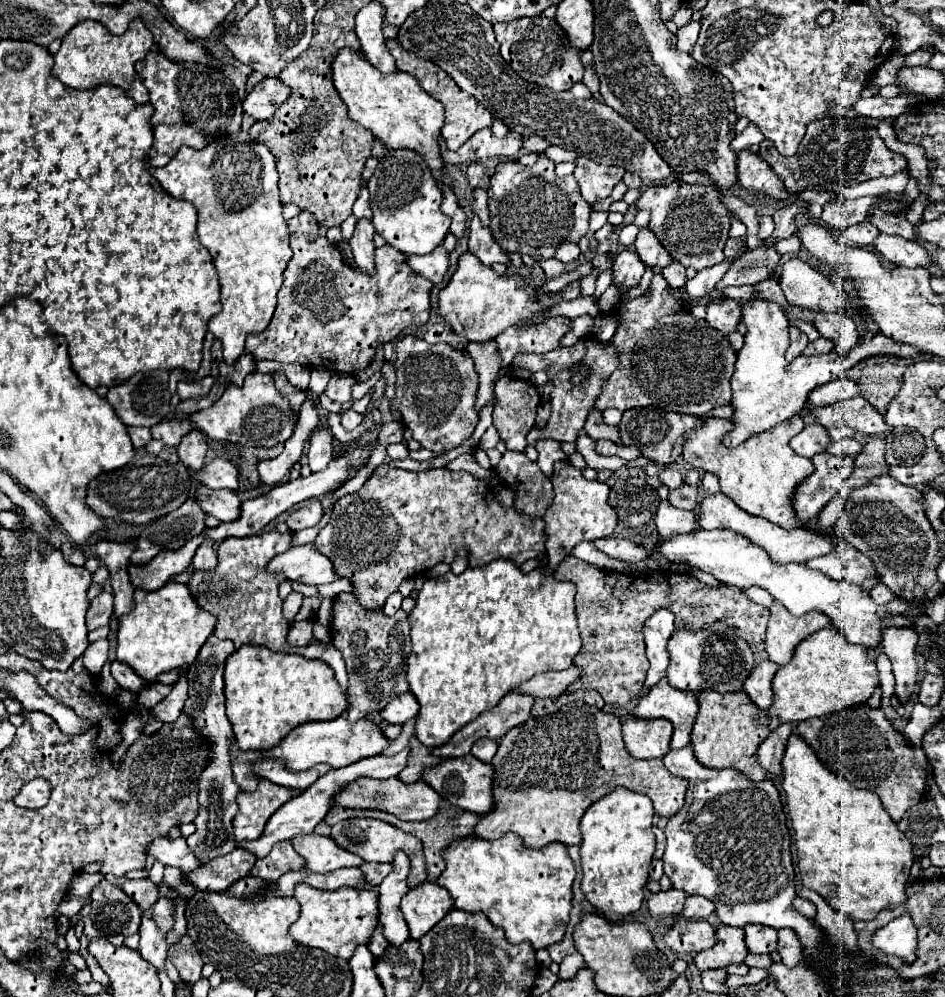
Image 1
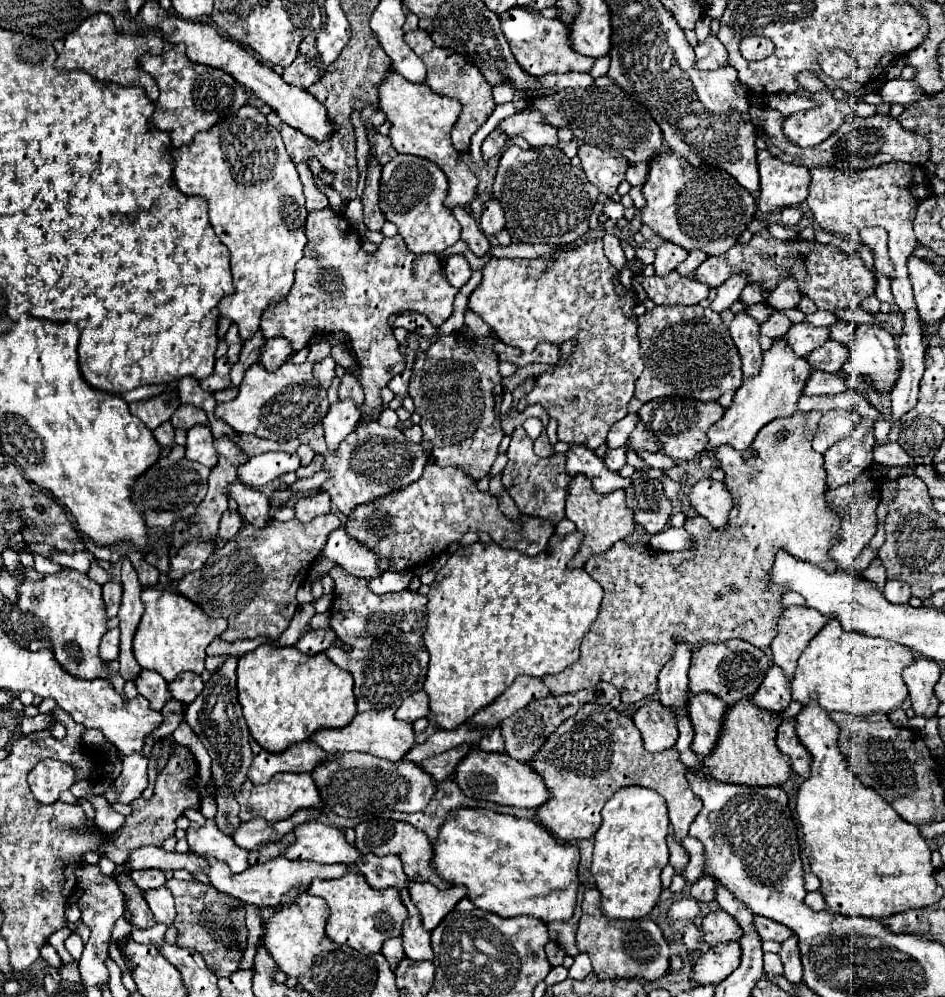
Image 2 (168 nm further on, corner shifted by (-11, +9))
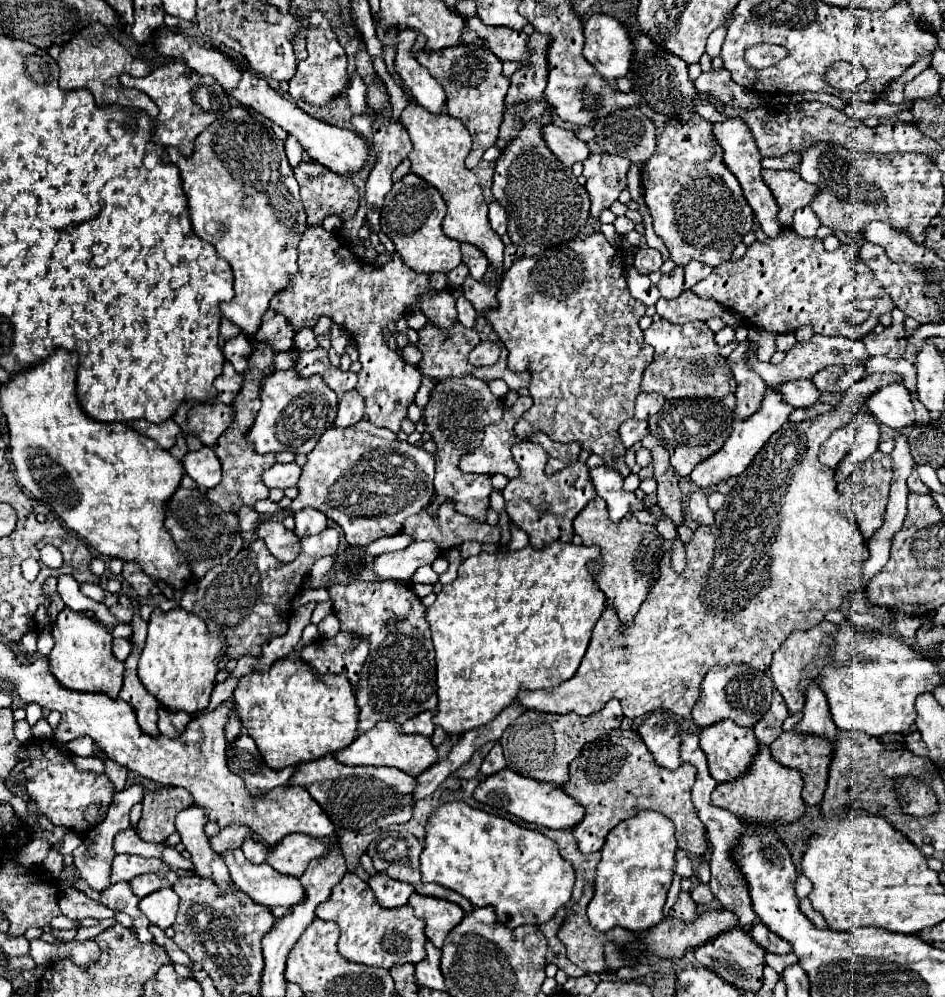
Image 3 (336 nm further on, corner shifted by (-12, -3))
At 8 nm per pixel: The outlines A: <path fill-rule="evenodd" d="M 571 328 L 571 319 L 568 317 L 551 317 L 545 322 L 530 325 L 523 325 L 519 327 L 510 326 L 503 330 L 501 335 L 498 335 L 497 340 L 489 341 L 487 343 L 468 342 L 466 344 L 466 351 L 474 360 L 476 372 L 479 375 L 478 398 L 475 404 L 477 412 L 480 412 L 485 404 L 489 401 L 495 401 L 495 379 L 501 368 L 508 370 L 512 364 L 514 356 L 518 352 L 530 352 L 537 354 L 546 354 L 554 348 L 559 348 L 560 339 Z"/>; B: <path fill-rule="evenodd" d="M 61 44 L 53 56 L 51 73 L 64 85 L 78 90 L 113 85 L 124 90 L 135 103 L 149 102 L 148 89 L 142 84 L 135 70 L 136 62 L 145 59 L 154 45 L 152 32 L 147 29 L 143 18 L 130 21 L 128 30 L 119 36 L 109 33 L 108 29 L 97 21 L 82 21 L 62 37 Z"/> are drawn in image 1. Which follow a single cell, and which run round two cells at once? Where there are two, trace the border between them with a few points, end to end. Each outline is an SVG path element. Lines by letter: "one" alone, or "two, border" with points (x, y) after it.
A: two, border (495, 340), (497, 353), (500, 358), (498, 363), (501, 367)
B: one

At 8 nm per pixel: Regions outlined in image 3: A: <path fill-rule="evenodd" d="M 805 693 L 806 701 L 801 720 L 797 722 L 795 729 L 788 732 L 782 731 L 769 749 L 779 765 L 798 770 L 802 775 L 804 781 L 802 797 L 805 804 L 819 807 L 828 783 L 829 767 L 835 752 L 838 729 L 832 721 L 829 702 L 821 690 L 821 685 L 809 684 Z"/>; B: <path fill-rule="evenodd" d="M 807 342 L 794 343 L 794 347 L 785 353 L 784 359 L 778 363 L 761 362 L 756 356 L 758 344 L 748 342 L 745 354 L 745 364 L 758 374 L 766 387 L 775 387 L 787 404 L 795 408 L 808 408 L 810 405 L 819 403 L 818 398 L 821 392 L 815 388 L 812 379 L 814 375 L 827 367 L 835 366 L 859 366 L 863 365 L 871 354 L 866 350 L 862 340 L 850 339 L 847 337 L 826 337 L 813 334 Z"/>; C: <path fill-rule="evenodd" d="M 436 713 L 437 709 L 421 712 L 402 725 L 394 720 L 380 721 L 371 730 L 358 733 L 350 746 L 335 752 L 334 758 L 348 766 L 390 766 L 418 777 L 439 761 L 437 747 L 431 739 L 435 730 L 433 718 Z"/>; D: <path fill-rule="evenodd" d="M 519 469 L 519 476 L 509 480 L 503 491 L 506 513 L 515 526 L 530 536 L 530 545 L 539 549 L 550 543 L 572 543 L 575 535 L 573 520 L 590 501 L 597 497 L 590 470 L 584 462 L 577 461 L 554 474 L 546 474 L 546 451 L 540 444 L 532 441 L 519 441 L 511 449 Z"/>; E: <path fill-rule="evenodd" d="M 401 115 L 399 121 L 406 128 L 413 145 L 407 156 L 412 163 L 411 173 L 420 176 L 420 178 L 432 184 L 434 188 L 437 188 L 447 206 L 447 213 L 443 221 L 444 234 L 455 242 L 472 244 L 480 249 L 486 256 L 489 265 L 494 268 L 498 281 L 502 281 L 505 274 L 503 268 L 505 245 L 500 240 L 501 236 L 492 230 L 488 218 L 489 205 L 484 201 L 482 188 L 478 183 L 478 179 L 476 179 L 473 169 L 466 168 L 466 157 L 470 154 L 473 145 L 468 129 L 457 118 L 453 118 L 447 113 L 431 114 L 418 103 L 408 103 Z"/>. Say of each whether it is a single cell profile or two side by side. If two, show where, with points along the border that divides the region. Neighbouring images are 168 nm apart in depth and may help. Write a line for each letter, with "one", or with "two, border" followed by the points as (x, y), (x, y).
A: two, border (794, 730), (801, 731), (804, 734), (819, 734), (825, 738), (835, 738)
B: two, border (811, 379), (790, 379), (774, 386)
C: two, border (401, 725), (401, 729), (406, 733), (421, 733), (430, 737)
D: one
E: one

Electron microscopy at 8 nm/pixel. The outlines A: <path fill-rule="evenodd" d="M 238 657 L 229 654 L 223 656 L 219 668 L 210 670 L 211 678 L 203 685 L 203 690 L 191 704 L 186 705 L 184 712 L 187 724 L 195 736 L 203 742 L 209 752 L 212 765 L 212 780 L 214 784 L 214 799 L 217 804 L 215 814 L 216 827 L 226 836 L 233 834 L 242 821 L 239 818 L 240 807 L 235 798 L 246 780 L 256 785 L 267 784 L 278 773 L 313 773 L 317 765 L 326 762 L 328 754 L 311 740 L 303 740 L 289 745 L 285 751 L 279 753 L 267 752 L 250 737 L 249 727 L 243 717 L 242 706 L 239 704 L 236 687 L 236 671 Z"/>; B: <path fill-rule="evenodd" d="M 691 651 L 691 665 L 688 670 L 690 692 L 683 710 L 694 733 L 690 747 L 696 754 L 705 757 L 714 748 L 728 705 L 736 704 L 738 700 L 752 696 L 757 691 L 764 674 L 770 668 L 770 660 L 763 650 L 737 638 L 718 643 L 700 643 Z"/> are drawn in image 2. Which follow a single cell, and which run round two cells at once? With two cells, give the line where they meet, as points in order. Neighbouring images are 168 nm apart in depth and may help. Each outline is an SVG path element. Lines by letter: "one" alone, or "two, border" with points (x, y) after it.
A: two, border (251, 738), (249, 745), (252, 762), (246, 773), (248, 779)
B: two, border (690, 691), (695, 694), (708, 691), (722, 699), (727, 705)

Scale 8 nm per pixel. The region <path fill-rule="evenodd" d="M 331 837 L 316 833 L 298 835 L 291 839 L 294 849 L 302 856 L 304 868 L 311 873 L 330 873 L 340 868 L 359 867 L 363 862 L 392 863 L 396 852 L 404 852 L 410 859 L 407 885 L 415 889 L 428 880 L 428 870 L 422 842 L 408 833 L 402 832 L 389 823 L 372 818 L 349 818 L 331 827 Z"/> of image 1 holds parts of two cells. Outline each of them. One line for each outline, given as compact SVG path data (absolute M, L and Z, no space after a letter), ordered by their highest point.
M349 818L339 821L331 827L331 839L342 849L360 857L363 862L392 863L396 852L404 852L410 859L407 885L415 889L428 880L428 870L423 853L422 842L408 833L402 832L389 823L372 818Z
M316 833L291 839L294 849L302 856L304 868L311 873L330 873L340 868L359 867L362 859L339 847L331 837Z

